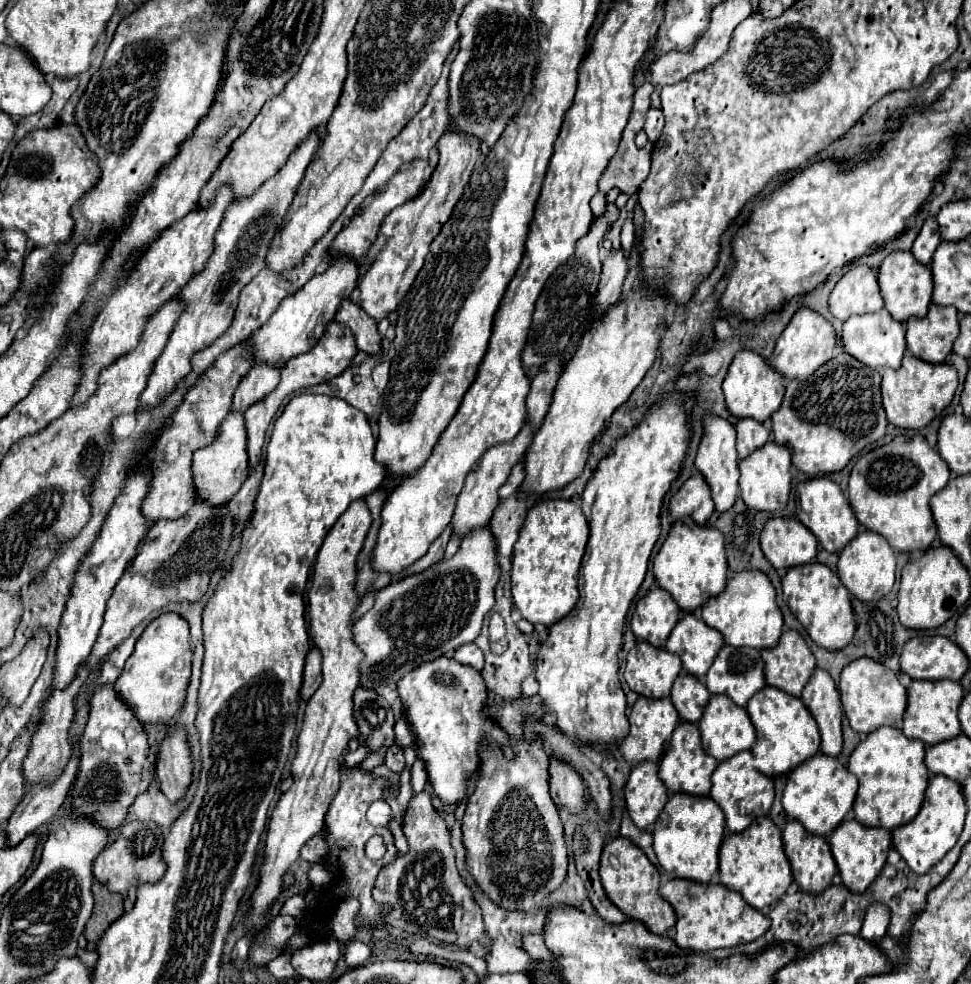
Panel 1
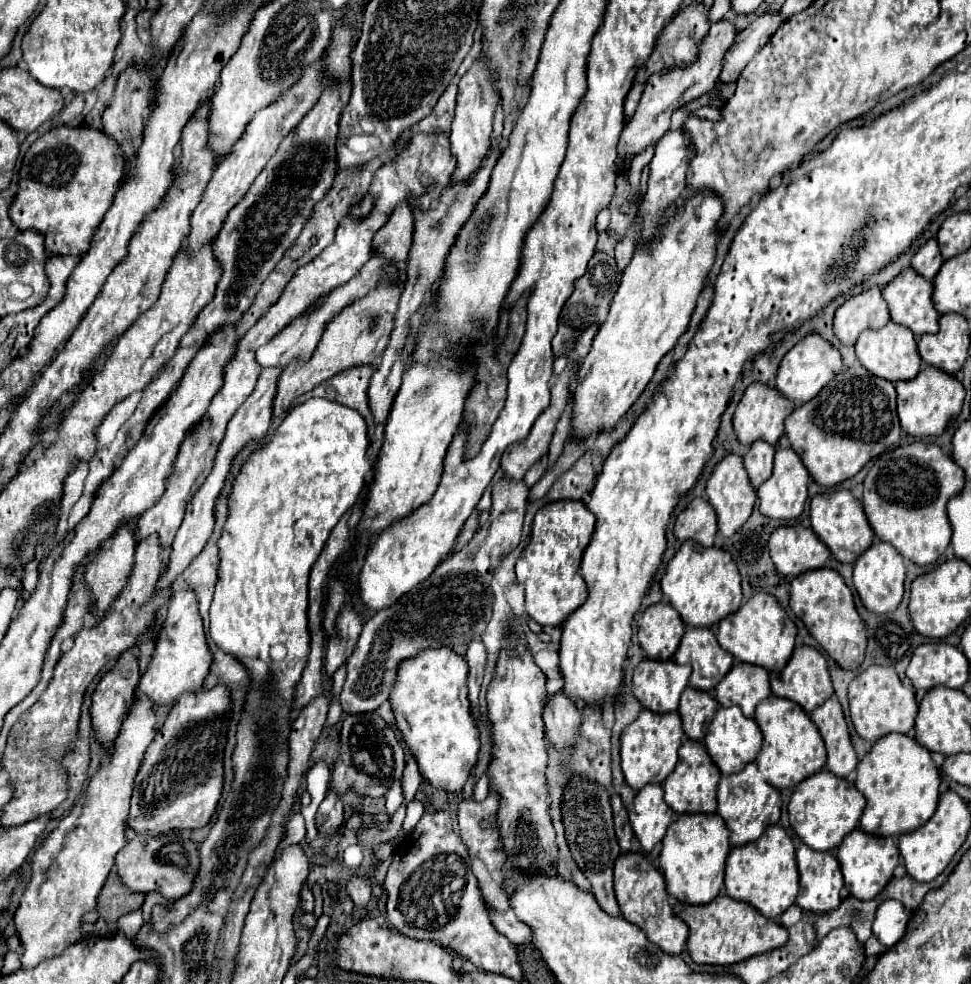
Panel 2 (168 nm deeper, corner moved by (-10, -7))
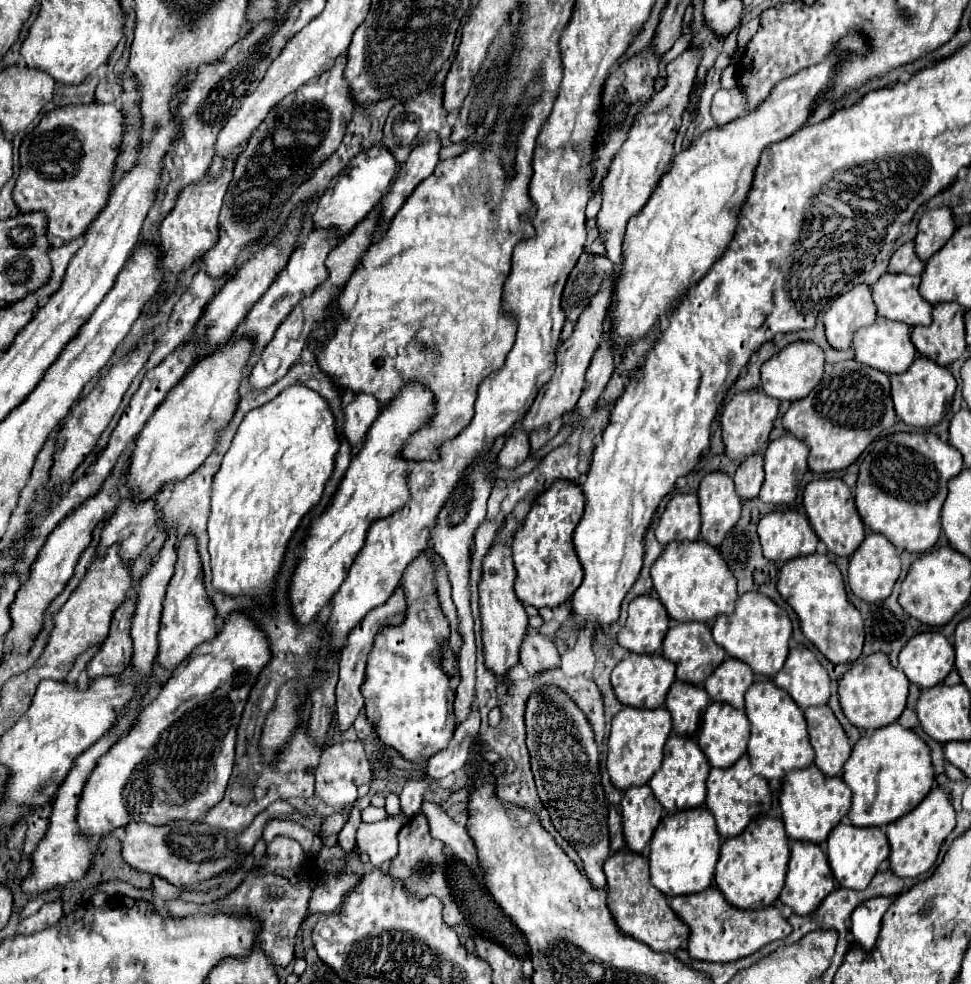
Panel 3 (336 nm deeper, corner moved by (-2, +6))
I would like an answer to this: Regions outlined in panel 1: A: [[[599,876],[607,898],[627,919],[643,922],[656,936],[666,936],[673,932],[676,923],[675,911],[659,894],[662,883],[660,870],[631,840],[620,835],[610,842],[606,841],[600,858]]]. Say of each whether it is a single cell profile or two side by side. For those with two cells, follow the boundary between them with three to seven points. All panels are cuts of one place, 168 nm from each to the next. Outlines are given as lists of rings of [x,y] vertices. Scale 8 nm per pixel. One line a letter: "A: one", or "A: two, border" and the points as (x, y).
A: one

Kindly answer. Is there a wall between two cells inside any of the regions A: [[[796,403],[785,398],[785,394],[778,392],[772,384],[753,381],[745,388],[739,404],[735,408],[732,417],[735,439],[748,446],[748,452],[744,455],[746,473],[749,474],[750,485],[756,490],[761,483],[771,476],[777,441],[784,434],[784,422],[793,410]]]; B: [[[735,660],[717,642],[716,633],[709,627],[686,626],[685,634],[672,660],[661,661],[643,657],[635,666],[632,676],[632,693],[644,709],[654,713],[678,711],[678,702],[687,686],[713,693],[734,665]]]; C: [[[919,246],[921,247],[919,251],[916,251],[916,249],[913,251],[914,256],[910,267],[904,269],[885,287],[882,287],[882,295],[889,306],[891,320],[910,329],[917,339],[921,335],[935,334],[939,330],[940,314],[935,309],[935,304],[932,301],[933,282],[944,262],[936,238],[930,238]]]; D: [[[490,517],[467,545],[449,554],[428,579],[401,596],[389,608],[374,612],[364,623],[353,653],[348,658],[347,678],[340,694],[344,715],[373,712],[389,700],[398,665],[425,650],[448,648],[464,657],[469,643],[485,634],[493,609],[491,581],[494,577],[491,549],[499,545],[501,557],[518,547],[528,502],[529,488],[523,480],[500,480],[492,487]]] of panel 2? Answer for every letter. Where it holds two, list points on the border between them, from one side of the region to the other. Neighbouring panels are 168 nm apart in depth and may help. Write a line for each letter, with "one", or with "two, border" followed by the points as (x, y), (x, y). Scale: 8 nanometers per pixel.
A: two, border (775, 445), (761, 438), (756, 438), (748, 446)
B: two, border (672, 659), (678, 664), (687, 664), (691, 669), (688, 685)
C: two, border (910, 267), (921, 275), (932, 282)
D: one

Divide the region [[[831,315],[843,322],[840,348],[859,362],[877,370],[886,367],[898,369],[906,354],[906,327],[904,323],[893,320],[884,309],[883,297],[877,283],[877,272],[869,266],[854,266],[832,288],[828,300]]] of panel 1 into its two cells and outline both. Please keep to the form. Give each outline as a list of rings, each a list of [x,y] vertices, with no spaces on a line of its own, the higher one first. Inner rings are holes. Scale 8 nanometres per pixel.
[[[854,266],[832,288],[828,300],[831,315],[845,323],[850,316],[879,312],[884,309],[877,283],[877,272],[869,266]]]
[[[887,309],[879,312],[850,316],[843,323],[840,348],[853,356],[859,362],[877,370],[886,367],[898,369],[902,366],[902,359],[906,354],[906,327],[904,323],[893,320]]]

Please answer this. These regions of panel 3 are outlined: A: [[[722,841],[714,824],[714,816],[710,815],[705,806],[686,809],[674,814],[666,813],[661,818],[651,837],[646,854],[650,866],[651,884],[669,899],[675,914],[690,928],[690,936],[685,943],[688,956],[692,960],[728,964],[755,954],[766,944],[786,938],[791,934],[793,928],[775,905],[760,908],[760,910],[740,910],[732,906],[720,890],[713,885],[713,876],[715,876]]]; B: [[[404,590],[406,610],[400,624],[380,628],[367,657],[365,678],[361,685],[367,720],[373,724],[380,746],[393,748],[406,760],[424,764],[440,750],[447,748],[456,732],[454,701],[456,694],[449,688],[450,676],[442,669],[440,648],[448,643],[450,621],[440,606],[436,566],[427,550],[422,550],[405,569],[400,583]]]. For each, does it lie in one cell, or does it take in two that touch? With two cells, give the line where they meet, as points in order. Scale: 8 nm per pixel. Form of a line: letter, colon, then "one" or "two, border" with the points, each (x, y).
A: two, border (712, 885), (696, 893), (676, 895), (669, 899)
B: one

